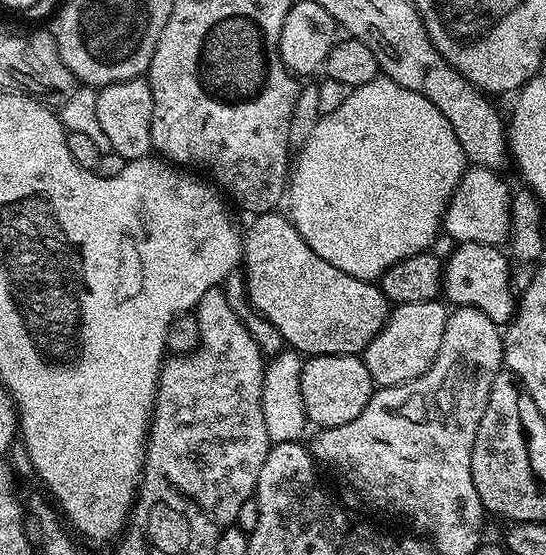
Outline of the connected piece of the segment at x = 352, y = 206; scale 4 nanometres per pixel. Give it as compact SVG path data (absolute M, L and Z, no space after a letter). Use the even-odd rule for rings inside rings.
M386 77L377 78L372 83L360 87L350 88L341 109L319 118L313 133L309 133L309 137L303 142L303 146L298 148L296 155L299 156L296 159L294 156L293 166L289 171L289 203L291 199L289 218L294 223L297 233L301 233L301 237L309 245L309 249L317 253L317 257L325 257L329 265L337 265L341 273L368 281L378 280L379 276L384 275L393 265L414 255L420 255L422 251L432 246L430 243L441 235L443 215L447 212L449 201L453 193L458 191L459 182L463 180L463 173L469 166L465 153L461 149L461 141L457 141L457 133L453 133L453 125L445 121L441 109L437 109L433 101L421 97L421 93L413 93L413 89L405 89L397 85L397 81Z

